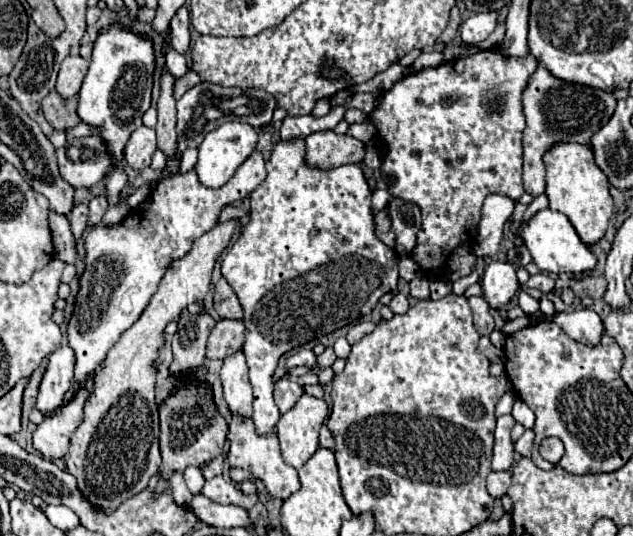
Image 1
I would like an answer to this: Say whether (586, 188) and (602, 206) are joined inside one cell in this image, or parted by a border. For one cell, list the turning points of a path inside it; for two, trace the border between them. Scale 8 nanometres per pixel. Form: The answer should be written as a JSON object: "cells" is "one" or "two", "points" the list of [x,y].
{"cells":"one","points":[[596,192]]}

